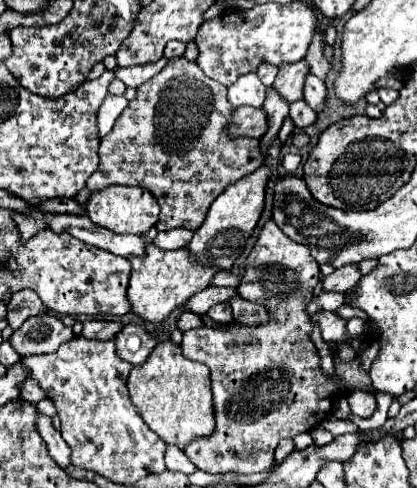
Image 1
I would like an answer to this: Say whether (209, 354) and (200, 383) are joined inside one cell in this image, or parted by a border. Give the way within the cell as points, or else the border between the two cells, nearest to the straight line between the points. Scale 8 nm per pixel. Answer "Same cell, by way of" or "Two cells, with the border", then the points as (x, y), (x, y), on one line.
Two cells, with the border (180, 345), (183, 355), (187, 359), (204, 363), (210, 369), (216, 421), (215, 430), (211, 435), (195, 439), (184, 450)

